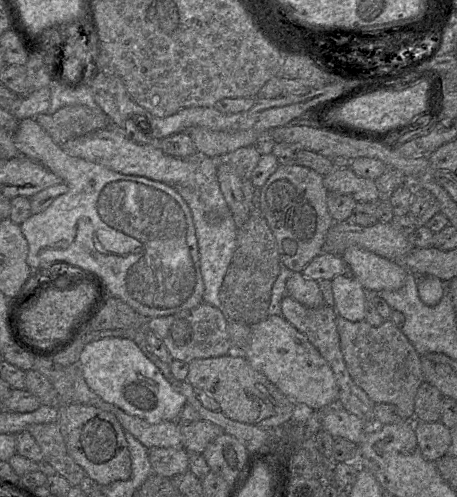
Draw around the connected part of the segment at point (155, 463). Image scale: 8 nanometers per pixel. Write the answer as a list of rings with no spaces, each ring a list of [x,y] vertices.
[[[154,447],[148,449],[153,473],[172,478],[189,470],[189,453],[183,447]]]

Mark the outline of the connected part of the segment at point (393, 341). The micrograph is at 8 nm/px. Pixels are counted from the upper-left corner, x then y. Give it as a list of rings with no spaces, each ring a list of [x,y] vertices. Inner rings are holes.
[[[337,315],[340,349],[354,383],[362,388],[374,403],[392,404],[404,420],[414,419],[417,390],[424,381],[421,356],[405,334],[391,319],[374,327],[365,319],[351,322]]]

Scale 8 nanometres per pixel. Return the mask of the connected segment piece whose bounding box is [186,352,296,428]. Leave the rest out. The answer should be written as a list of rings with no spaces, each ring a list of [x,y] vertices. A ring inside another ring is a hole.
[[[240,352],[192,360],[188,363],[186,381],[215,399],[226,417],[241,423],[259,428],[278,427],[290,422],[294,415],[296,403],[255,370]]]

